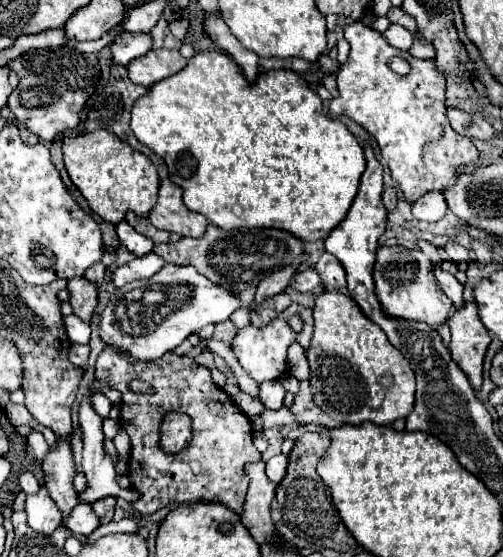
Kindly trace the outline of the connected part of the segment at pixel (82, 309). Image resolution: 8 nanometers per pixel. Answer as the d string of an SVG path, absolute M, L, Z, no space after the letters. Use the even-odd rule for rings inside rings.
M74 278L74 280L68 280L68 290L70 290L70 304L74 310L72 314L76 314L86 324L90 324L94 308L98 304L96 286L84 278Z

